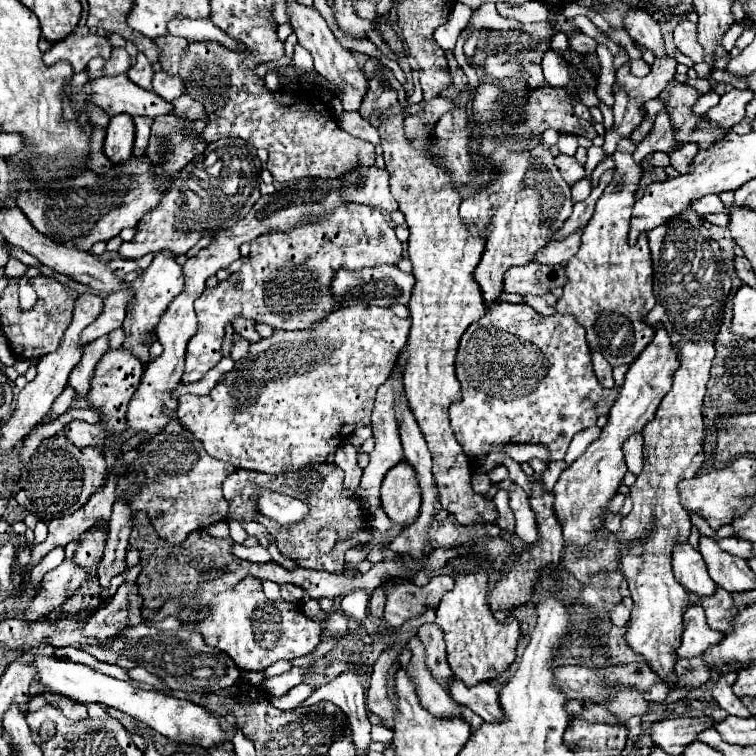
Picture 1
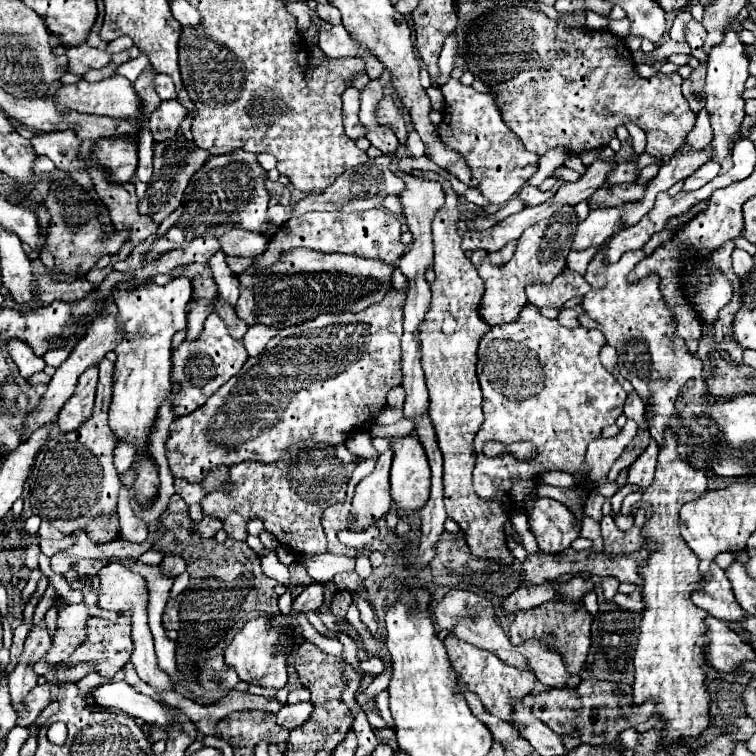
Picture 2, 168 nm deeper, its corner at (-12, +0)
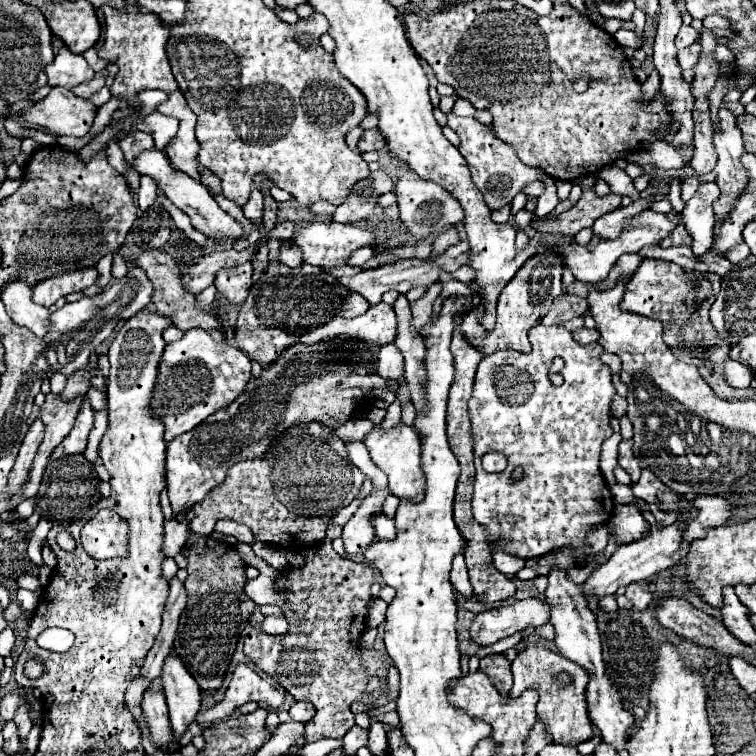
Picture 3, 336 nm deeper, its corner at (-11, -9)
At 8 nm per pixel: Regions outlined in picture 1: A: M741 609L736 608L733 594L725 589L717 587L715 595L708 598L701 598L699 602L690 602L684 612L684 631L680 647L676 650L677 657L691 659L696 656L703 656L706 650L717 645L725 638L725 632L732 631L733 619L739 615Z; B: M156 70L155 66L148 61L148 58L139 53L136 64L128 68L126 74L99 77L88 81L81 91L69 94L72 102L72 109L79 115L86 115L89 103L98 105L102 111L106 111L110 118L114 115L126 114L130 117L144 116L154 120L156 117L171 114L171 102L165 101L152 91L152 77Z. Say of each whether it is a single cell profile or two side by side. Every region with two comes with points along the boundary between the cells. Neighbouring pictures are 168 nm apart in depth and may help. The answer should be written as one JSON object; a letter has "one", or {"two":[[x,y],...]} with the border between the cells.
{"A":{"two":[[699,602],[707,624],[724,634]]},"B":{"two":[[124,74],[138,86],[151,90]]}}

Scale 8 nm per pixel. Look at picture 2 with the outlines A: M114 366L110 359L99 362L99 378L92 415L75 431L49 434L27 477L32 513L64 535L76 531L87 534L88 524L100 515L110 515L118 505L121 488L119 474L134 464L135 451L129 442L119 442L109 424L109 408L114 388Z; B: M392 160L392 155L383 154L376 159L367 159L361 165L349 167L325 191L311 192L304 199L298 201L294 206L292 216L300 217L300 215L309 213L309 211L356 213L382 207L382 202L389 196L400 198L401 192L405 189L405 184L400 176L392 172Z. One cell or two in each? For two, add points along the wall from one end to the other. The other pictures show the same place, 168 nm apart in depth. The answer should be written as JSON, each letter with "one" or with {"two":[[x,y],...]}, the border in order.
{"A":{"two":[[118,441],[113,450],[113,465],[119,473]]},"B":"one"}

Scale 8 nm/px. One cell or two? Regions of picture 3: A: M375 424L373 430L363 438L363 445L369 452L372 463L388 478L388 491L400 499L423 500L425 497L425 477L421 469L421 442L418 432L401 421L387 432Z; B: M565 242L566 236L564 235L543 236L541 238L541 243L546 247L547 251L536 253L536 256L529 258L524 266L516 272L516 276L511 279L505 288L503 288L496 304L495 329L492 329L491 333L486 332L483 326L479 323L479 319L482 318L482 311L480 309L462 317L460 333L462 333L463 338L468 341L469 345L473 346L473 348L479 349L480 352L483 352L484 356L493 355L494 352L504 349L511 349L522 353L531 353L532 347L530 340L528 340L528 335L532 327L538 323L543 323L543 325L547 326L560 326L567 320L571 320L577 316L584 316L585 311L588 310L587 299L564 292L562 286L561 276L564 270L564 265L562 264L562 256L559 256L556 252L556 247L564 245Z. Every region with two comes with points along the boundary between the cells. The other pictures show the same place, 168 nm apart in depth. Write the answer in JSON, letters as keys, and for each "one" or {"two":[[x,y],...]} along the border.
{"A":"one","B":{"two":[[563,290],[552,302],[548,312],[540,322]]}}

